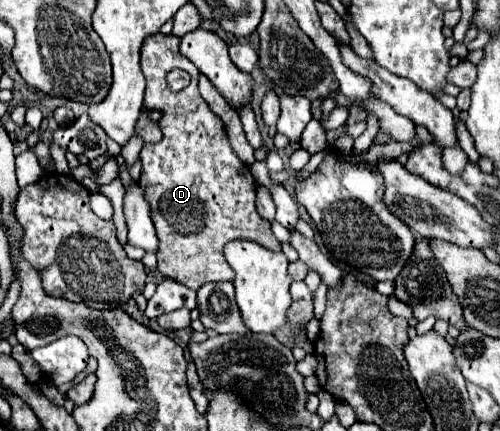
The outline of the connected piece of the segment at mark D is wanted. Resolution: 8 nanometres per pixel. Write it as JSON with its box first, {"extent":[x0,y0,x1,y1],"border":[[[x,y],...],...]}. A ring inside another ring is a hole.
{"extent":[139,34,281,290],"border":[[[155,34],[155,36],[145,38],[141,46],[141,70],[147,78],[145,106],[151,110],[163,110],[163,118],[159,120],[163,140],[157,144],[143,144],[143,150],[139,154],[143,162],[139,184],[145,190],[145,198],[151,206],[151,218],[153,218],[157,240],[159,240],[159,250],[157,250],[159,272],[165,278],[171,278],[171,280],[177,280],[189,286],[191,290],[199,290],[207,282],[235,278],[233,268],[227,264],[223,256],[223,246],[227,242],[237,240],[237,238],[247,238],[247,240],[255,240],[263,244],[269,250],[281,250],[281,244],[279,240],[275,240],[269,222],[257,214],[257,208],[255,208],[257,184],[251,176],[251,168],[243,164],[237,158],[237,154],[231,150],[223,122],[209,110],[207,102],[201,98],[197,90],[199,72],[191,64],[191,60],[179,52],[179,40],[181,38],[175,34],[169,34],[169,36]],[[173,68],[181,68],[189,72],[191,76],[191,84],[179,94],[171,92],[165,84],[165,74]]]}

